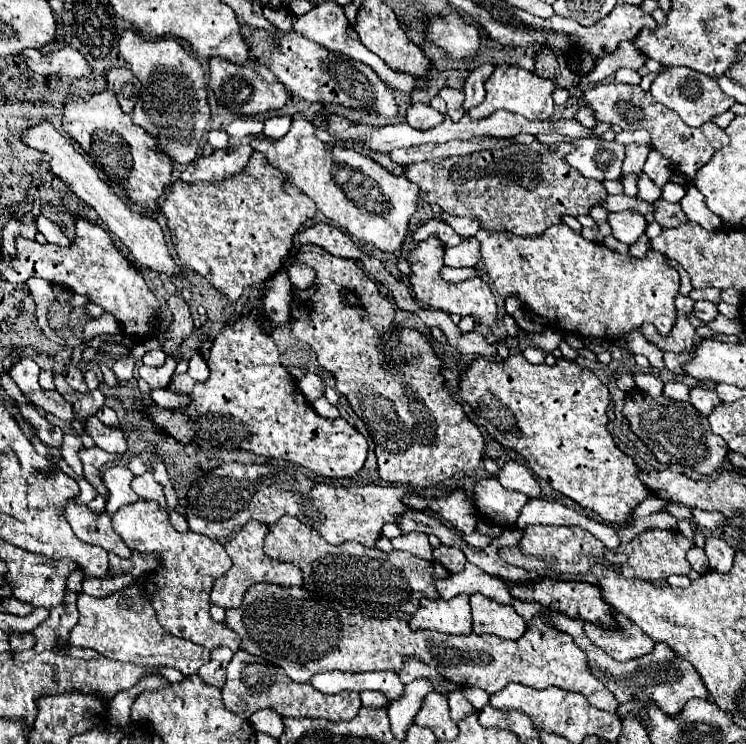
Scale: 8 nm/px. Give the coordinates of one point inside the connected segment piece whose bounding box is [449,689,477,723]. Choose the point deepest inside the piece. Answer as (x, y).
(460, 707)

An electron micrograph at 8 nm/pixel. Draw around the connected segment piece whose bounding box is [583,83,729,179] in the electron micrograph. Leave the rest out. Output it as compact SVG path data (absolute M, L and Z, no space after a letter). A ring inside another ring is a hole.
M607 83L591 87L583 93L583 101L595 111L599 121L619 125L623 131L627 129L645 129L651 135L651 145L657 149L663 157L667 157L675 169L675 173L687 175L689 179L695 179L697 171L709 163L709 159L729 143L727 133L715 125L713 121L703 123L701 127L691 129L685 125L679 115L665 105L657 103L651 93L641 91L639 85L619 85L619 83Z

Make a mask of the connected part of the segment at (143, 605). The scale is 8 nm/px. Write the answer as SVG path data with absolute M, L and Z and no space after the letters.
M137 581L131 587L115 591L113 595L95 599L85 593L79 593L77 609L79 609L79 623L69 633L69 645L93 649L109 659L133 663L139 667L175 667L183 675L193 675L199 671L201 665L209 661L209 651L205 647L189 643L171 635L167 629L159 625L155 619L155 611L151 607L155 585L151 581Z

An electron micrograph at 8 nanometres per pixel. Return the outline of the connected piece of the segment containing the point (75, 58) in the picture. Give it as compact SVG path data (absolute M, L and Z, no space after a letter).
M65 47L55 53L47 53L43 61L35 63L31 59L25 59L27 65L41 73L41 75L57 75L57 77L69 77L69 79L81 79L81 77L91 77L91 65L83 57L81 51Z

